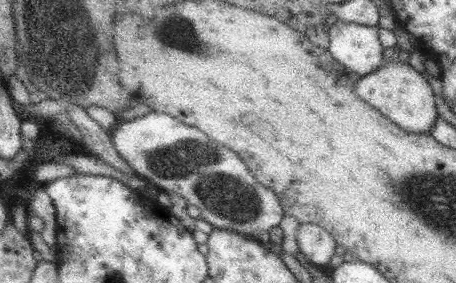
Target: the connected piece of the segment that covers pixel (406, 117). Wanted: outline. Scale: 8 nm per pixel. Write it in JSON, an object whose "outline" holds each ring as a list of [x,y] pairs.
{"outline":[[[394,58],[376,70],[360,76],[352,85],[352,92],[379,111],[385,118],[411,134],[428,134],[436,121],[436,99],[426,78],[415,71],[408,62]]]}

